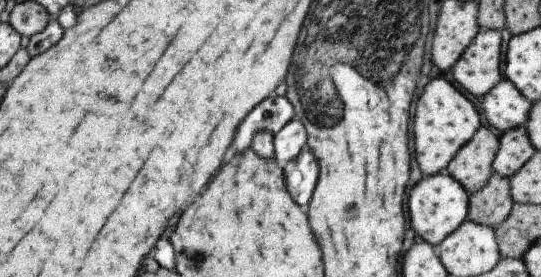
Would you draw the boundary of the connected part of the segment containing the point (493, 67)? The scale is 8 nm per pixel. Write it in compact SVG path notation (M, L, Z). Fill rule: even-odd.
M479 30L470 46L458 58L452 69L452 78L472 96L485 96L501 79L500 76L500 31Z

